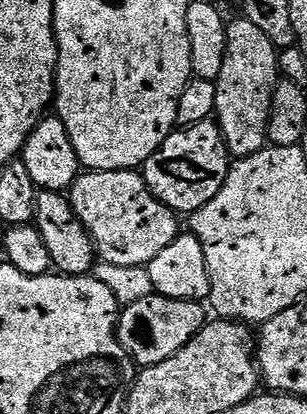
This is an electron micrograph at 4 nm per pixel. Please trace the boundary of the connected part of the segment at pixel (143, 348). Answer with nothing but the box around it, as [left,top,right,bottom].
[119,295,209,369]

